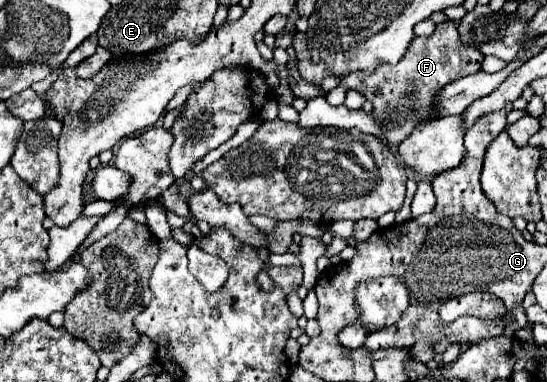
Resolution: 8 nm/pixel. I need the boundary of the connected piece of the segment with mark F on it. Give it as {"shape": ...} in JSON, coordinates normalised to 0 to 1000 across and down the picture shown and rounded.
{"shape":[[[815,52],[808,63],[797,63],[797,79],[782,99],[757,99],[746,120],[746,141],[728,168],[695,168],[680,194],[636,194],[618,230],[603,236],[596,262],[603,272],[625,272],[633,241],[644,230],[658,246],[665,246],[680,272],[684,272],[684,298],[687,309],[713,340],[706,366],[709,377],[731,377],[761,325],[782,314],[782,293],[793,272],[797,241],[837,204],[848,204],[856,194],[870,194],[881,173],[885,147],[878,131],[863,120],[848,120],[841,110],[841,84],[837,84],[837,58]]]}

